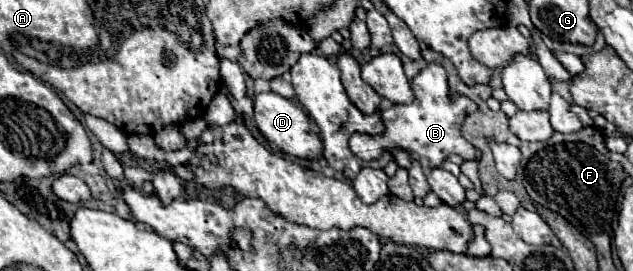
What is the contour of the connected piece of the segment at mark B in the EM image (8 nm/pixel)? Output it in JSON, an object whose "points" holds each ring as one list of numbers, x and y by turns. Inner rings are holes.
{"points":[[430,62,418,76,414,76,410,84,414,90,414,102,406,106,392,104,390,108,382,110,382,122,386,130,378,136,354,134,350,138,350,150,360,160,370,162,370,160,378,160,384,150,400,146,410,152,412,160,418,160,422,168,428,170,440,168,450,154,458,154,464,160,474,160,474,146,462,138,460,128,464,124,464,118,478,110,478,104,466,96,454,96,454,100,448,100,452,92,448,90,446,70,434,62]]}

